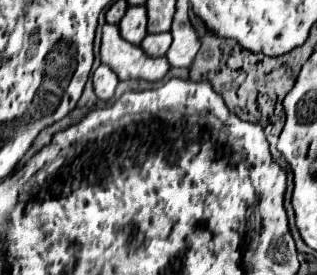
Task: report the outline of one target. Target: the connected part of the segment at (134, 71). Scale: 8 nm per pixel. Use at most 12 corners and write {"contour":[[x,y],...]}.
{"contour":[[103,26],[99,54],[119,80],[157,82],[169,70]]}

